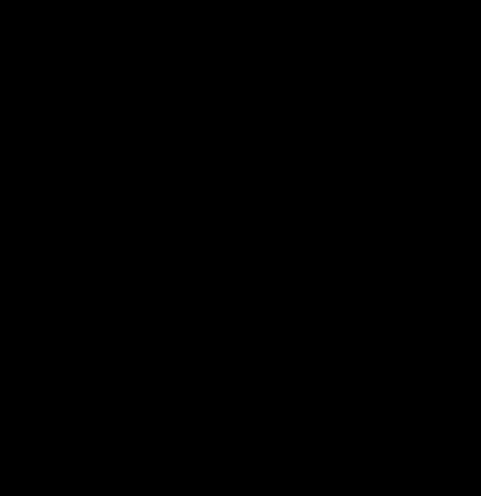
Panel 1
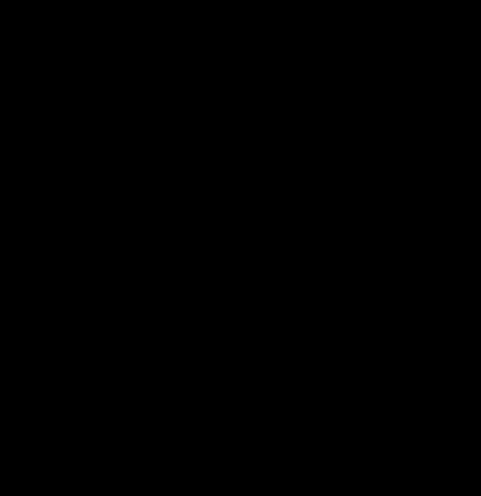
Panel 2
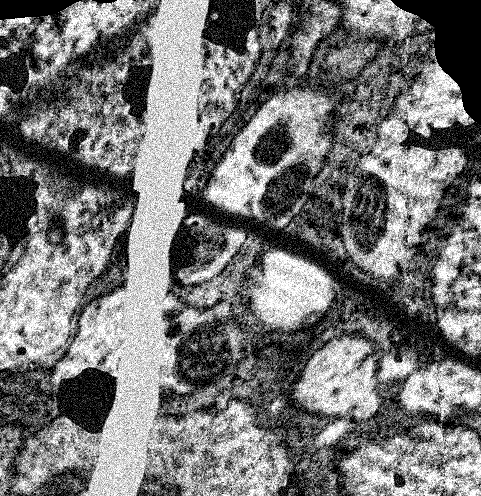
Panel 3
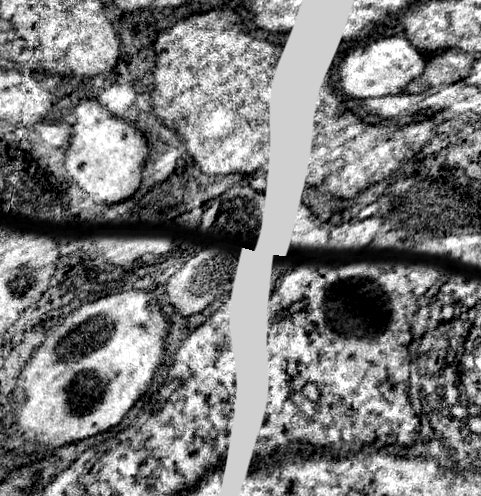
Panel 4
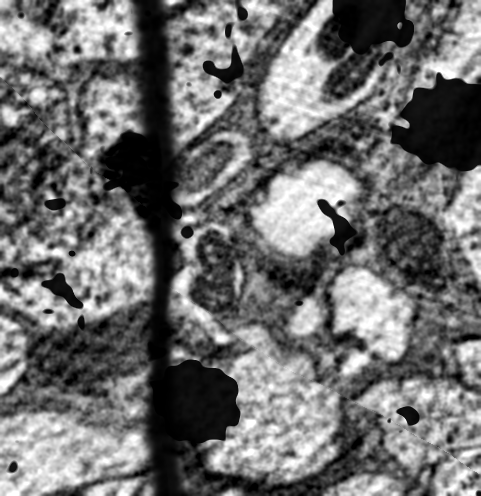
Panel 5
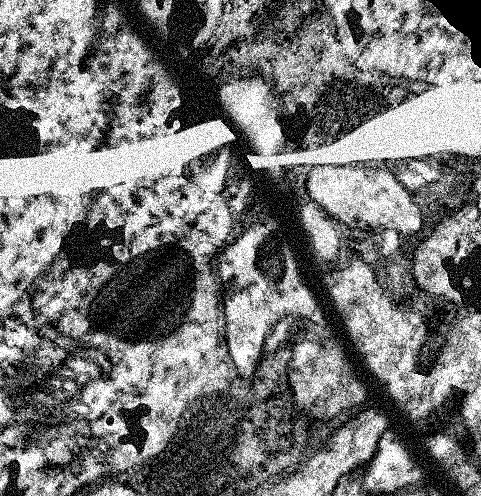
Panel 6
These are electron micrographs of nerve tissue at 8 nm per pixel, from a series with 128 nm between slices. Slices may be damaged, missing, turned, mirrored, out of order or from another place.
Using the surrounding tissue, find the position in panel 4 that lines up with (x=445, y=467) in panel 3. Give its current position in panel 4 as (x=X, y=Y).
(x=36, y=18)

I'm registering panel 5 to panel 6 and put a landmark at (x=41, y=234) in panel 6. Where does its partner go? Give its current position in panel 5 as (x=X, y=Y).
(x=122, y=51)

